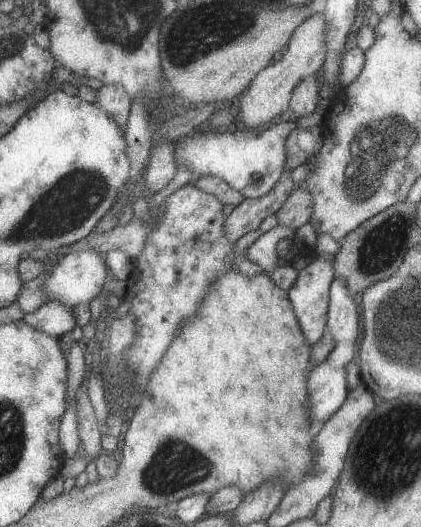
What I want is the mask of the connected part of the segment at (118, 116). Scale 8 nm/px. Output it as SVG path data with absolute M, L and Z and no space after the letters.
M118 84L102 85L96 104L107 112L124 130L127 127L133 98Z

